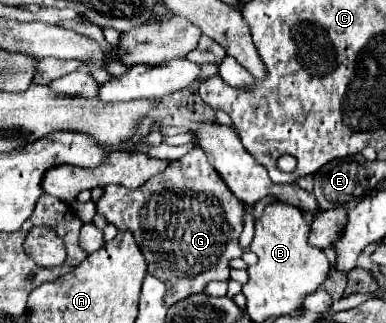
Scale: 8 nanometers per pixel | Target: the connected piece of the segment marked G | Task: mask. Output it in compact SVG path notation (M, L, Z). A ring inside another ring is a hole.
M198 145L190 149L182 159L170 161L160 175L148 179L138 189L108 185L104 189L104 195L96 201L96 211L116 229L130 231L134 235L148 263L148 271L166 283L164 303L168 307L192 293L202 293L210 281L230 279L228 263L244 253L238 245L244 219L244 205L234 197L234 193L228 189L220 173L210 165L208 157Z

